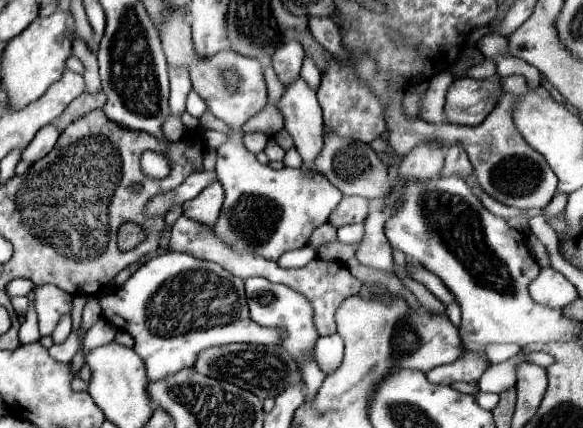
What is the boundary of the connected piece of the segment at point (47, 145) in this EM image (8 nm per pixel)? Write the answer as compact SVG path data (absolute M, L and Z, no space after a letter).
M46 125L45 129L41 129L41 133L37 133L37 137L31 141L29 149L21 153L21 161L25 161L27 165L33 165L41 157L45 157L55 147L59 135L60 132L53 125Z

